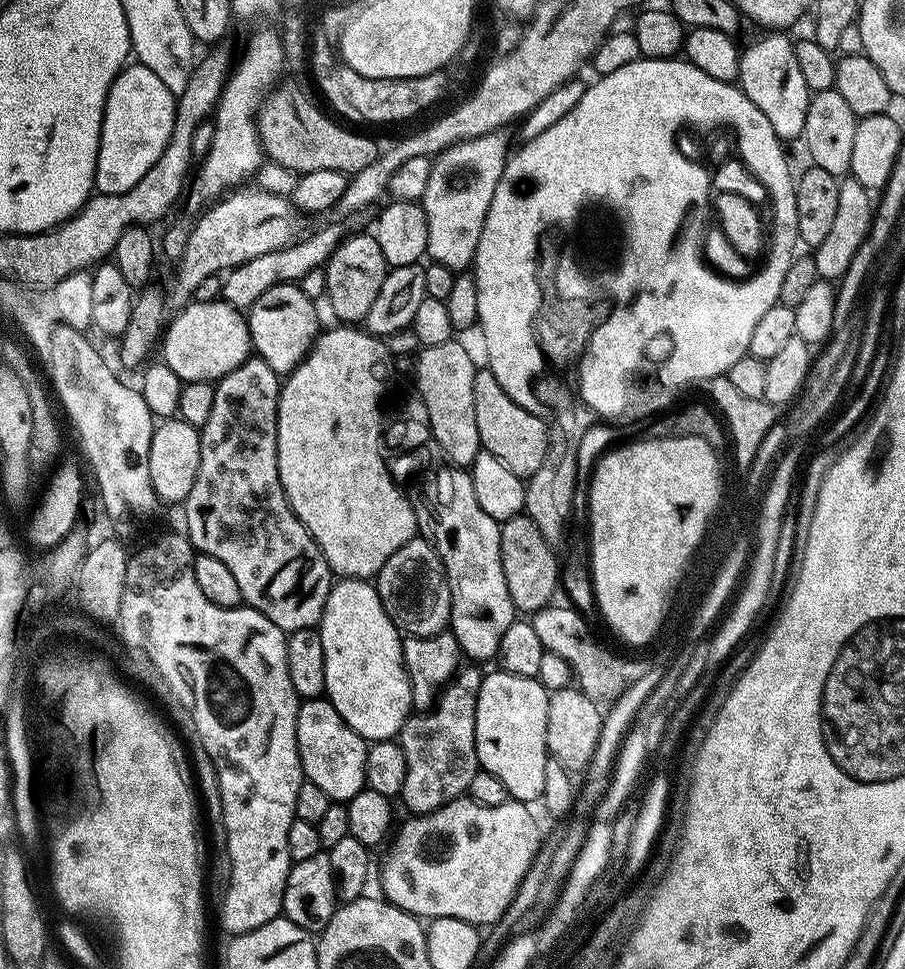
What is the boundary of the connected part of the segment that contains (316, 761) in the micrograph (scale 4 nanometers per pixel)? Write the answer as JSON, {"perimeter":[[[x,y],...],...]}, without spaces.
{"perimeter":[[[308,698],[296,709],[296,745],[300,755],[300,765],[304,771],[304,779],[314,782],[334,802],[347,802],[366,787],[366,758],[368,744],[353,730],[350,725],[334,710],[332,703],[326,698]]]}

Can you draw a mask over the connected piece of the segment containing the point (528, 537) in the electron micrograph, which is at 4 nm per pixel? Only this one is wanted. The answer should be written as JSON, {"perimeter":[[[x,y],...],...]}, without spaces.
{"perimeter":[[[527,514],[515,516],[500,524],[502,570],[506,574],[506,590],[510,590],[512,605],[516,607],[517,613],[533,614],[553,603],[552,595],[558,592],[558,564],[556,568],[556,556],[552,552],[555,552],[553,545],[548,544],[546,538],[542,538],[542,530],[534,526],[534,522]]]}

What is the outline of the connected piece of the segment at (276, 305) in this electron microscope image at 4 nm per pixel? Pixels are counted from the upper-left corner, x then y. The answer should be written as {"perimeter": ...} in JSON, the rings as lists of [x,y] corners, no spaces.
{"perimeter":[[[285,282],[270,286],[247,309],[248,333],[252,336],[255,355],[278,374],[291,374],[308,355],[309,349],[316,343],[316,337],[322,325],[316,317],[317,305],[301,290],[299,283]]]}

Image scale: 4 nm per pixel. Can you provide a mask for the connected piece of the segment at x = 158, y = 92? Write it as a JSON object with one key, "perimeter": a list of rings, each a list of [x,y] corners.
{"perimeter":[[[145,64],[125,65],[112,81],[104,103],[99,154],[95,162],[95,189],[118,195],[130,191],[154,166],[168,144],[176,116],[177,99]]]}

